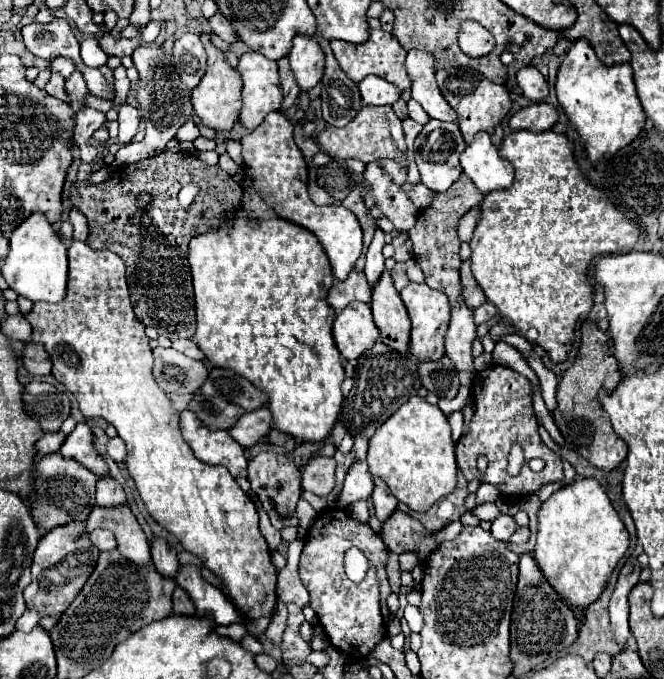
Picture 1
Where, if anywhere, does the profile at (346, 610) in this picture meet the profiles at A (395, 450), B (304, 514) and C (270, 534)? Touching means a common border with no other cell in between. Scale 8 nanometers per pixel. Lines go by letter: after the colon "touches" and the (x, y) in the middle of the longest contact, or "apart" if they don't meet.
A: apart
B: touches (314, 521)
C: apart

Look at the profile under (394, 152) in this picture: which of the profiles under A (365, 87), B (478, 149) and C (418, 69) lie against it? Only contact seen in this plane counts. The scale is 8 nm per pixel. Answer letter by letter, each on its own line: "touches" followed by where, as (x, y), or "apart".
A: touches (378, 105)
B: apart
C: apart

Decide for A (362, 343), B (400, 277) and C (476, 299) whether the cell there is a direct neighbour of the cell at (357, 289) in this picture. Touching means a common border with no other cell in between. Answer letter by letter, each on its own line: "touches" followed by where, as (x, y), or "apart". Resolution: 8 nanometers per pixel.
A: touches (362, 302)
B: apart
C: apart

